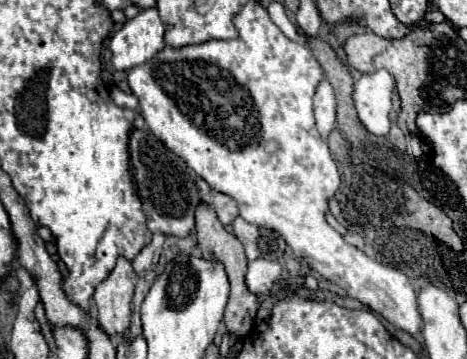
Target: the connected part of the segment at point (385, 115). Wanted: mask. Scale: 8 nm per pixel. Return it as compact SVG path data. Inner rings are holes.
M387 70L361 74L353 88L353 106L361 124L375 136L387 136L391 128L391 94L395 80Z

